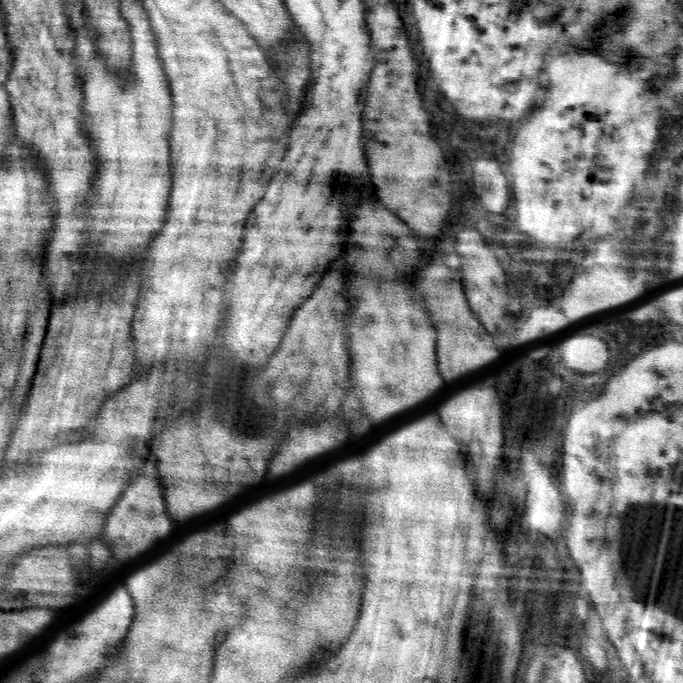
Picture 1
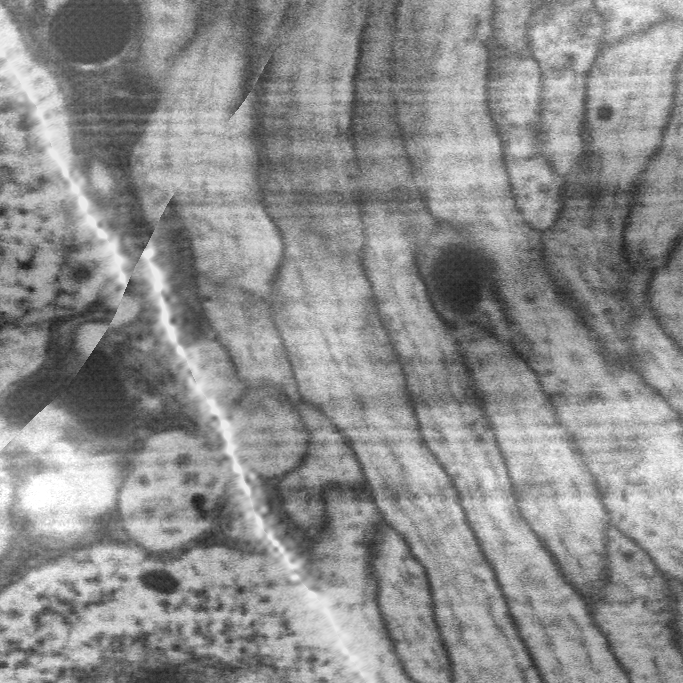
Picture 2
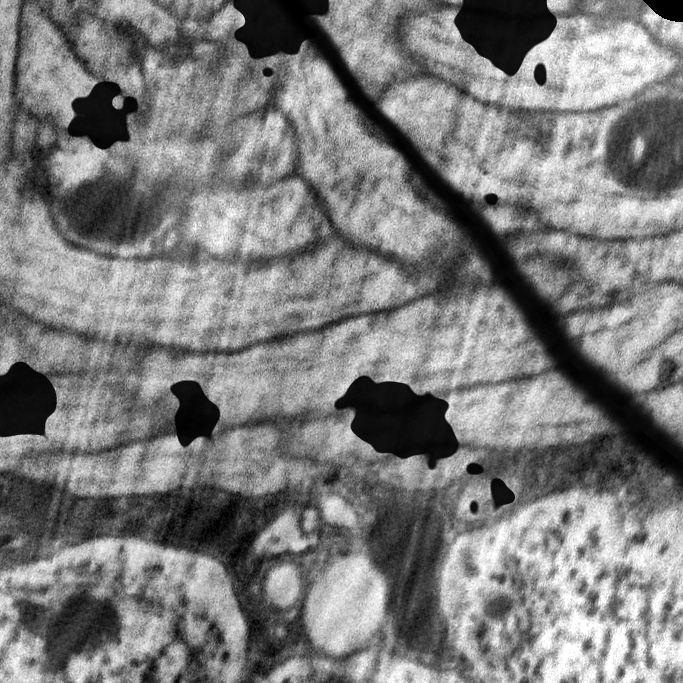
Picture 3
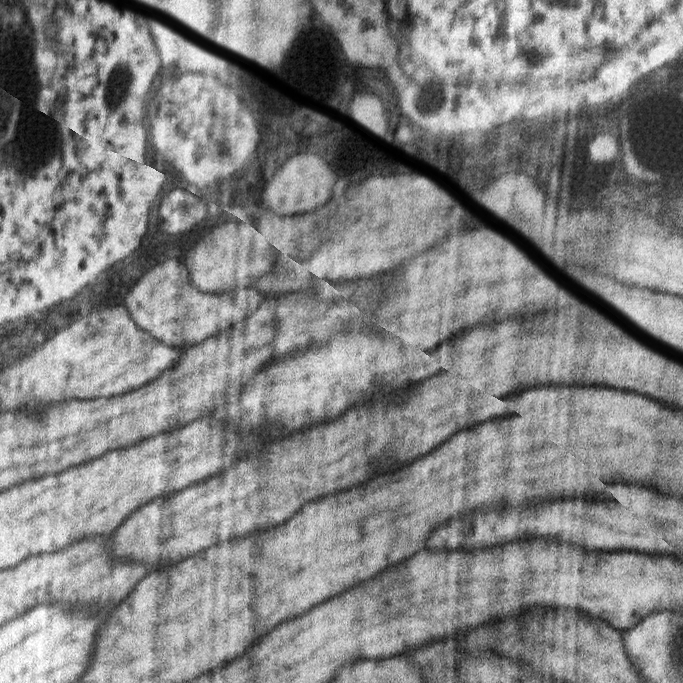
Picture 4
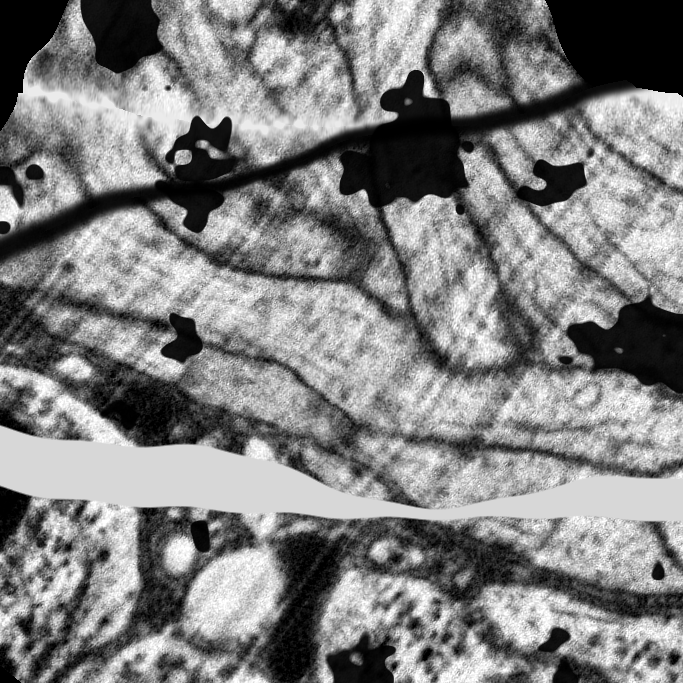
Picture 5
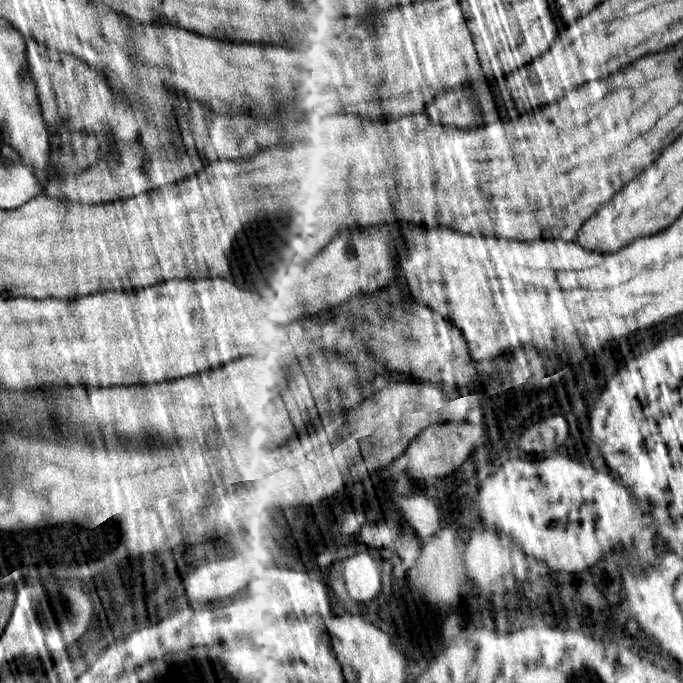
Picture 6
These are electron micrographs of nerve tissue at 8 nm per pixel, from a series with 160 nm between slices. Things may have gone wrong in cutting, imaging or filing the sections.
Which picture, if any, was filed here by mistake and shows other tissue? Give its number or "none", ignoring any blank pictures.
none

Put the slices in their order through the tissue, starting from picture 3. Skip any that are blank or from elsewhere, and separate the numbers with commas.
3, 5, 1, 6, 2, 4

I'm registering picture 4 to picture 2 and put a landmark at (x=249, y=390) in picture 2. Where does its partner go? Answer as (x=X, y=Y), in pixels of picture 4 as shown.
(x=272, y=223)

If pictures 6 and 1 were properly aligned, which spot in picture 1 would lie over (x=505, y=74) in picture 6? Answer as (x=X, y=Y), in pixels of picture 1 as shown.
(x=116, y=132)

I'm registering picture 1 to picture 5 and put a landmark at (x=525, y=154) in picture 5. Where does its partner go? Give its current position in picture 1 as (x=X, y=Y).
(x=129, y=279)

